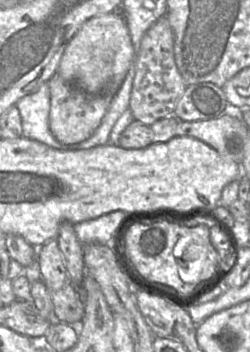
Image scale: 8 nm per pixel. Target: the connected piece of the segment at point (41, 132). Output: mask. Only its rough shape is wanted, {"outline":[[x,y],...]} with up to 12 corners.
{"outline":[[44,83],[16,106],[22,136],[59,150],[49,129],[50,88]]}

